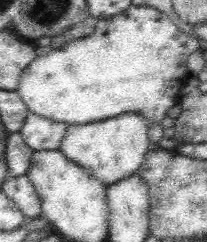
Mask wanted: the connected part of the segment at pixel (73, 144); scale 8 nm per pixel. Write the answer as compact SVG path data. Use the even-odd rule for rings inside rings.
M127 111L96 123L69 125L59 148L68 159L82 166L102 183L110 185L136 174L140 169L149 152L148 130L149 123L144 115Z

